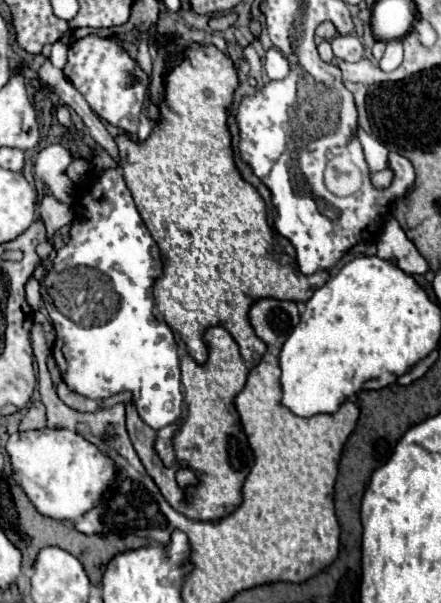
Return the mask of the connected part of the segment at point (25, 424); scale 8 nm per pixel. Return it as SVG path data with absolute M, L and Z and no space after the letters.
M34 401L26 411L20 421L20 431L32 431L32 429L42 429L46 425L46 415L44 415L44 405L40 401Z

